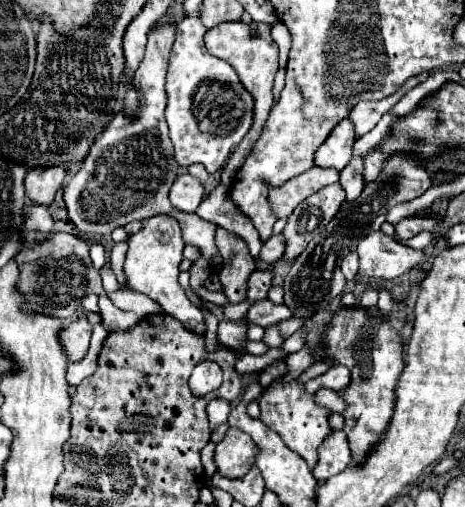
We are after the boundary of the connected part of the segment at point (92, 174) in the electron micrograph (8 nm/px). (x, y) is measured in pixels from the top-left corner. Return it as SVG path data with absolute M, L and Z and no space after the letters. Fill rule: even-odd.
M163 25L149 33L149 43L139 69L135 71L135 89L139 89L139 113L135 117L123 117L123 109L113 123L95 141L85 157L79 173L65 185L63 201L69 221L79 229L83 237L111 235L113 229L125 227L131 221L143 221L159 213L173 215L181 223L183 237L189 245L201 249L203 257L219 271L223 257L215 247L215 223L205 223L193 213L175 209L169 201L169 189L177 177L177 161L173 159L171 139L165 121L165 75L169 65L169 53L175 39L175 25ZM191 233L191 235L189 235Z

